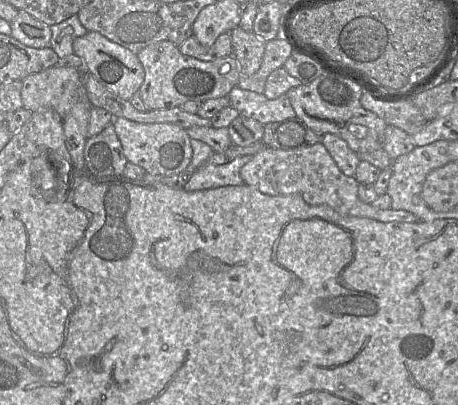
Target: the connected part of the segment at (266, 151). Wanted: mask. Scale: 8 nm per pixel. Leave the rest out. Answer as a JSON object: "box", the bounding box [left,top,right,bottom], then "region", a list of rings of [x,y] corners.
{"box":[240,143,417,222],"region":[[[322,143],[295,149],[266,147],[255,154],[240,170],[244,184],[268,195],[300,195],[308,204],[329,206],[342,216],[365,217],[380,222],[416,222],[417,217],[406,210],[375,208],[358,197],[359,182],[345,175]]]}

